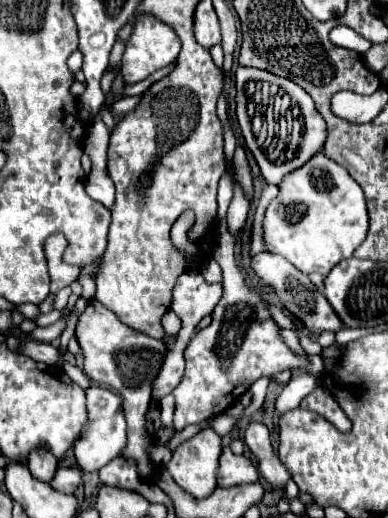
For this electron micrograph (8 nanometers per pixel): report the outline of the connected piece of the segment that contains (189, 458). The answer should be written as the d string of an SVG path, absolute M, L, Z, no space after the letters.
M202 429L196 437L192 437L190 441L184 441L182 445L176 447L176 451L172 453L170 463L166 465L168 473L172 475L172 479L190 495L194 495L196 499L206 499L214 493L214 489L218 487L218 459L222 453L222 437L218 433L214 433L212 429Z

